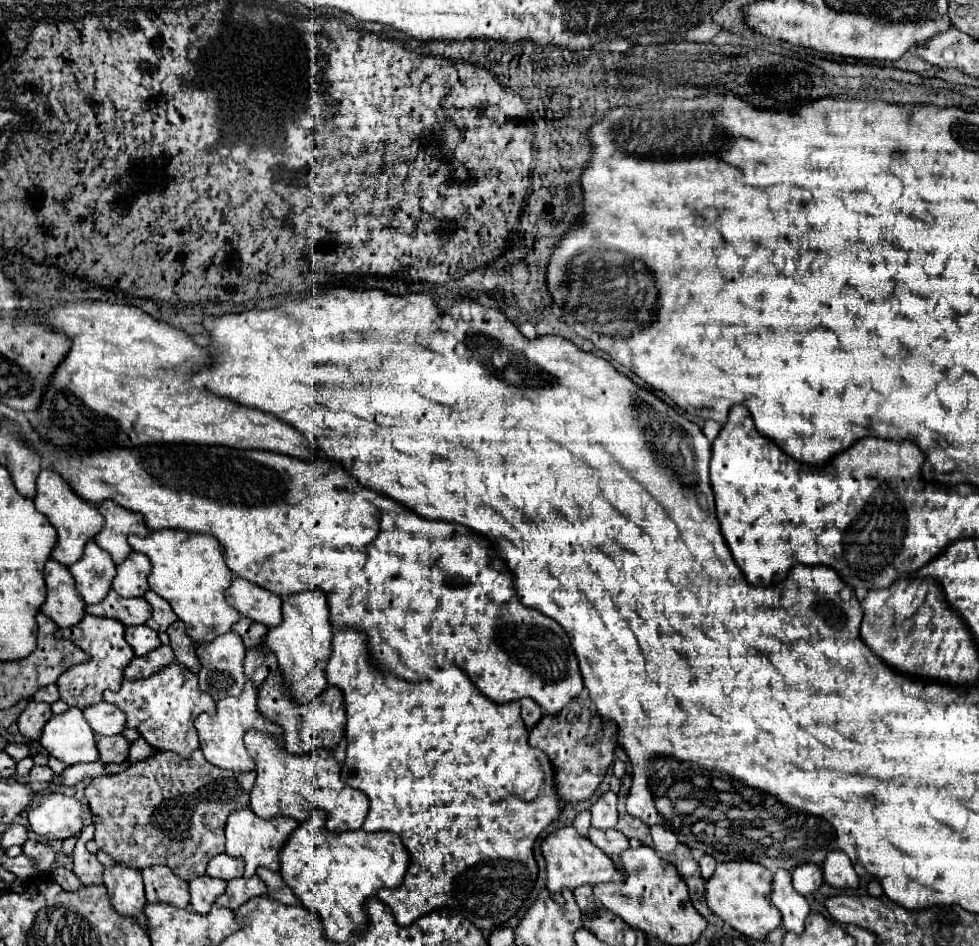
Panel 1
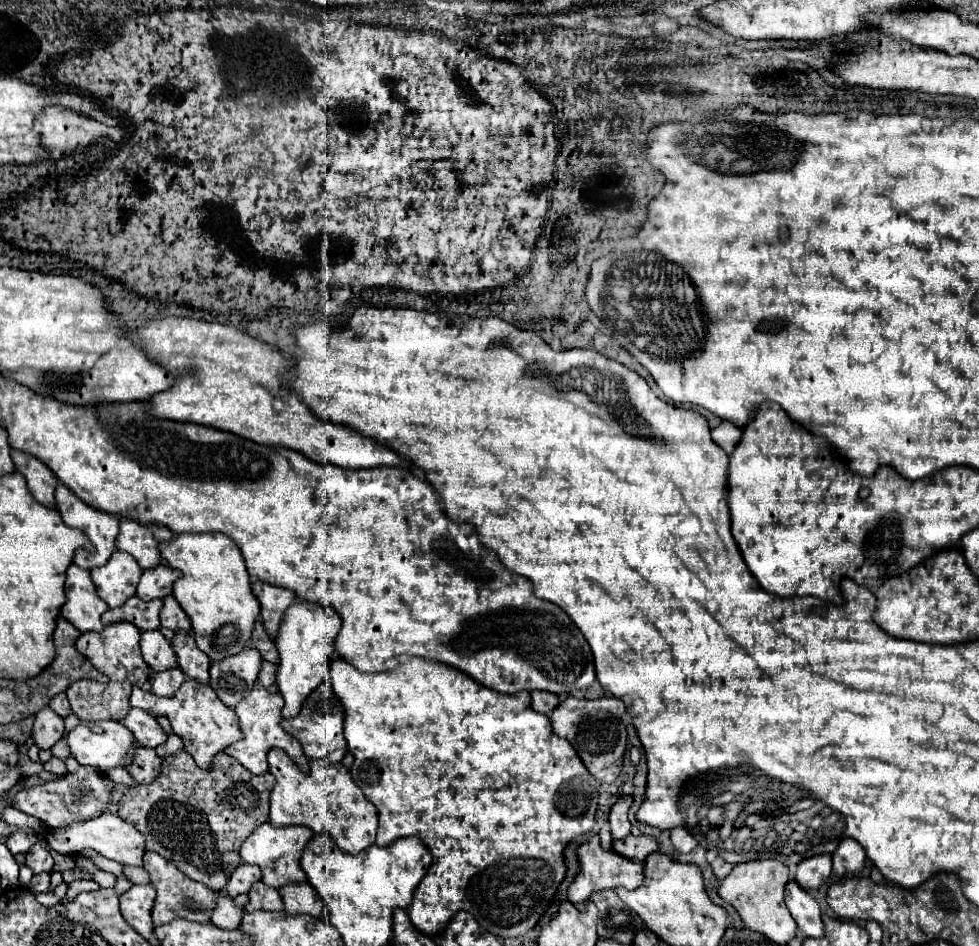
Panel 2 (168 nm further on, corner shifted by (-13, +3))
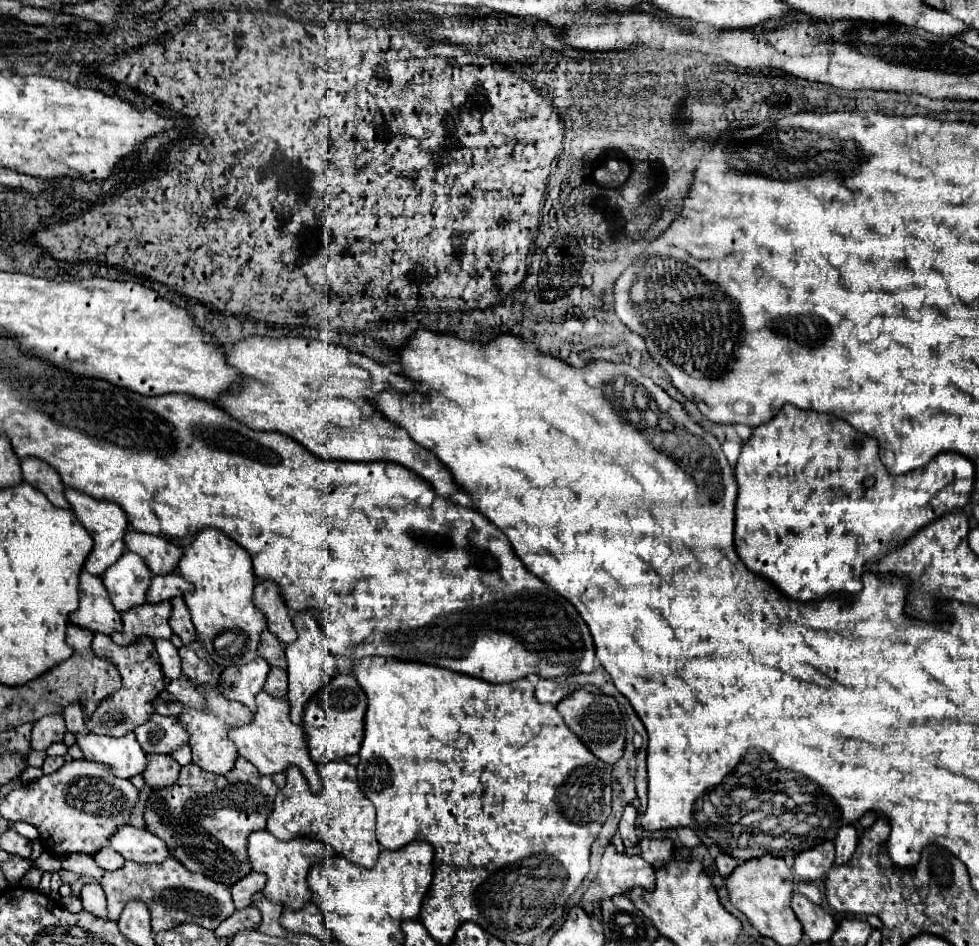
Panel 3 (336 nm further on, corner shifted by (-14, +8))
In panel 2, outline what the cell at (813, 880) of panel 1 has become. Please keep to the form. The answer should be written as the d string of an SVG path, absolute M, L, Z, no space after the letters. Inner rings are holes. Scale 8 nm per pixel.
M817 855L797 865L797 883L803 889L817 889L831 877L831 855Z

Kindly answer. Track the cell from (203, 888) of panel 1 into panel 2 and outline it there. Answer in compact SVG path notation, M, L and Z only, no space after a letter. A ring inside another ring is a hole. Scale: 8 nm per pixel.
M217 891L215 909L211 913L213 925L217 925L219 929L235 929L235 927L239 927L245 903L247 903L247 895L227 897L223 891Z

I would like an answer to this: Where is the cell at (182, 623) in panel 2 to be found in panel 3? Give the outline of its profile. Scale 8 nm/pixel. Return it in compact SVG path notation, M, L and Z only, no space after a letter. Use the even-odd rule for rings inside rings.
M174 598L172 600L172 616L170 616L170 626L174 630L174 634L178 634L182 638L184 644L194 642L196 640L196 630L190 618L190 612L184 604L182 598Z

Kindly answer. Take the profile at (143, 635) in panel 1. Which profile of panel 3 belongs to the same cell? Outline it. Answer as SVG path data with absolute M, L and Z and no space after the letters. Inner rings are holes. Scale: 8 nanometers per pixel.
M154 640L156 652L160 654L160 662L162 662L162 670L166 674L166 678L176 680L182 676L182 660L178 656L176 646L170 640Z

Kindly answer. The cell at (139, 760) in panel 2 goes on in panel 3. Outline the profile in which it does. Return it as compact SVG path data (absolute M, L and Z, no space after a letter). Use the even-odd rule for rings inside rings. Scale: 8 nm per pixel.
M148 754L148 768L144 770L144 782L150 788L168 788L178 780L180 764L172 756Z

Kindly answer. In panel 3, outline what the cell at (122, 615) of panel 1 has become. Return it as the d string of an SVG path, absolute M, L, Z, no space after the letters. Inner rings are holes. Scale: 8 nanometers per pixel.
M170 602L162 604L142 604L138 608L132 608L122 614L122 624L124 632L122 634L112 634L112 640L118 646L128 646L134 644L140 636L148 636L152 640L156 638L172 638L172 628L168 624L170 618Z

